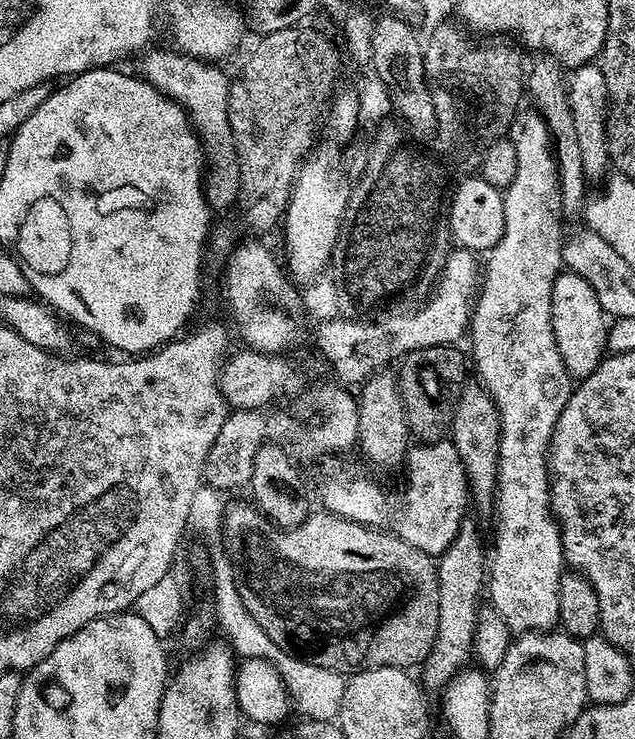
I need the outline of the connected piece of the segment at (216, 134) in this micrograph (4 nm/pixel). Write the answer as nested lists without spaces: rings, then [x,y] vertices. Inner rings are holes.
[[[152,46],[139,57],[139,75],[147,80],[150,86],[154,86],[164,96],[168,96],[176,104],[181,104],[184,111],[188,113],[188,119],[192,121],[197,136],[200,137],[205,149],[206,160],[210,167],[207,169],[204,178],[204,196],[207,197],[209,205],[213,209],[228,208],[237,203],[240,194],[240,175],[236,165],[236,147],[232,141],[232,131],[230,130],[230,118],[228,117],[228,85],[230,83],[229,73],[224,73],[223,67],[215,63],[199,60],[193,56],[187,56],[185,52],[177,50],[175,47],[156,48]]]

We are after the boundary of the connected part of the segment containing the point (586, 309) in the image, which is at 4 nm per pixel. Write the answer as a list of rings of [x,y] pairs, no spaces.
[[[561,271],[552,291],[552,329],[558,354],[562,354],[562,362],[574,378],[586,377],[600,365],[608,352],[609,327],[590,282],[573,272]]]

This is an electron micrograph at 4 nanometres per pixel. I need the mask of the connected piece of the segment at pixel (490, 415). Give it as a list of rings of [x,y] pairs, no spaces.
[[[473,382],[459,393],[452,410],[450,429],[452,445],[462,458],[464,473],[468,479],[468,490],[473,501],[480,503],[484,512],[491,513],[496,494],[496,471],[498,470],[498,446],[500,445],[500,415],[490,394],[479,383]]]

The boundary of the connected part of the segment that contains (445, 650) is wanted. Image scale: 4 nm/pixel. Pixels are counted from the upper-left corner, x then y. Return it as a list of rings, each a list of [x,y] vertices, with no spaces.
[[[466,518],[460,523],[454,542],[450,542],[450,546],[438,558],[436,573],[438,574],[438,634],[434,638],[434,646],[422,665],[422,671],[424,671],[422,684],[428,690],[429,688],[443,689],[444,685],[449,680],[453,680],[457,672],[469,663],[473,655],[473,638],[478,623],[476,607],[479,606],[480,596],[482,600],[482,593],[486,588],[486,544],[484,548],[483,542],[480,541],[480,532],[471,524],[471,519]]]

